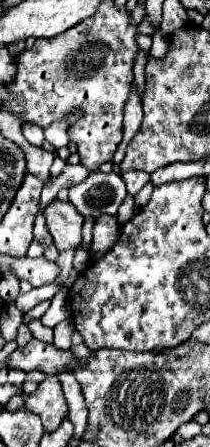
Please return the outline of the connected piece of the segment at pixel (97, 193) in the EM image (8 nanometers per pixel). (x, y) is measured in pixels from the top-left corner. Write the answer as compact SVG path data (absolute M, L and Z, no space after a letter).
M94 171L90 173L82 183L74 185L68 189L68 199L70 203L76 207L76 211L88 219L98 219L102 213L108 213L108 215L116 215L118 213L118 207L122 205L122 201L126 199L126 187L124 187L124 181L120 177L120 173L102 173L102 171Z

